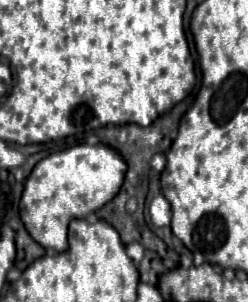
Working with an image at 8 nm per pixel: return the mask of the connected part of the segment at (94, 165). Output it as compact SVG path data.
M76 144L40 160L24 182L20 196L20 218L30 236L48 250L64 252L68 248L66 232L72 218L84 218L102 208L124 182L124 158L106 144Z

